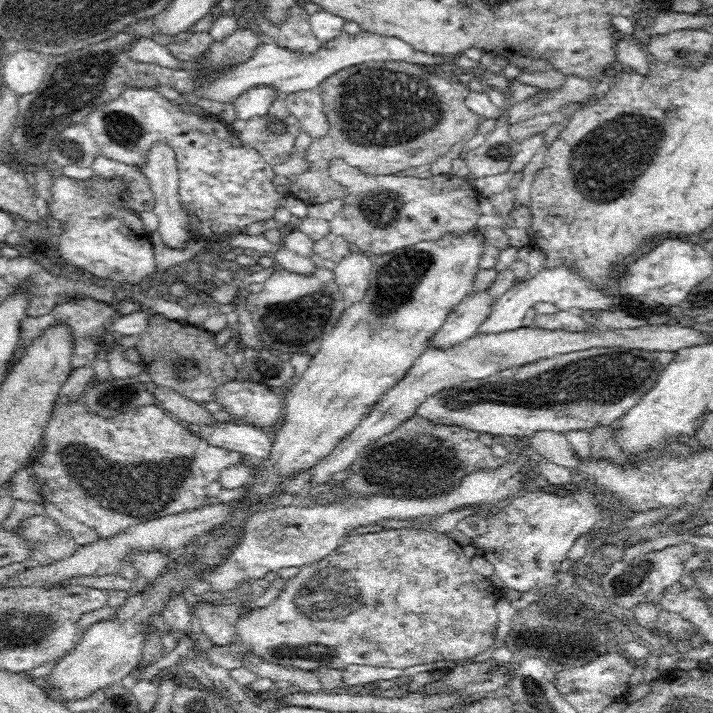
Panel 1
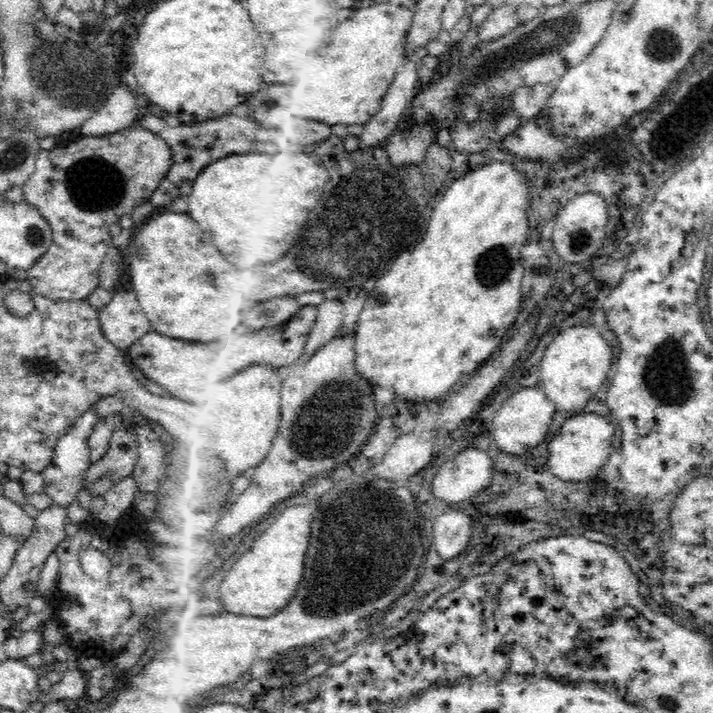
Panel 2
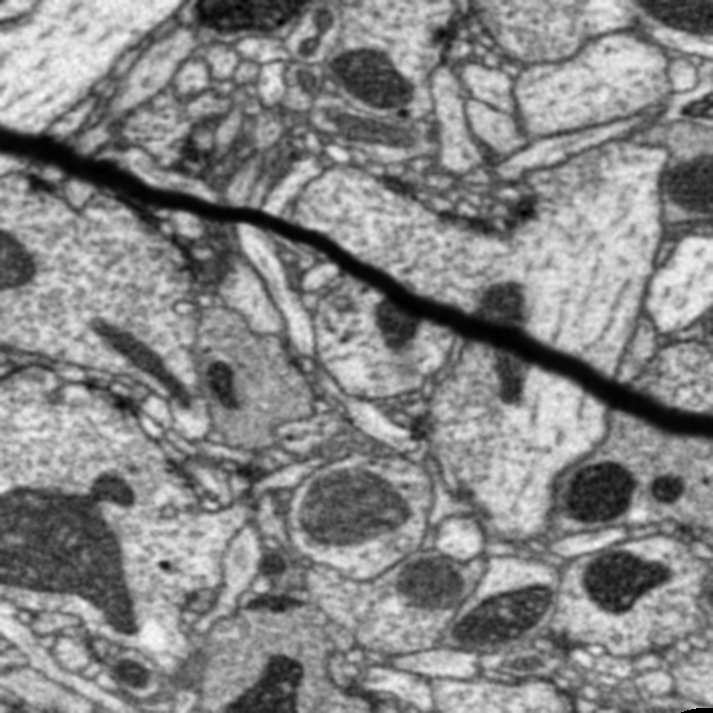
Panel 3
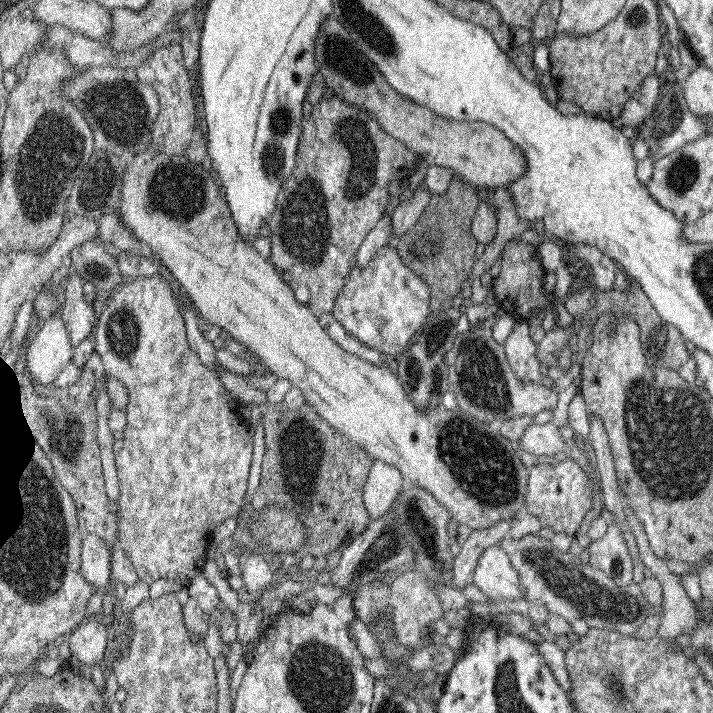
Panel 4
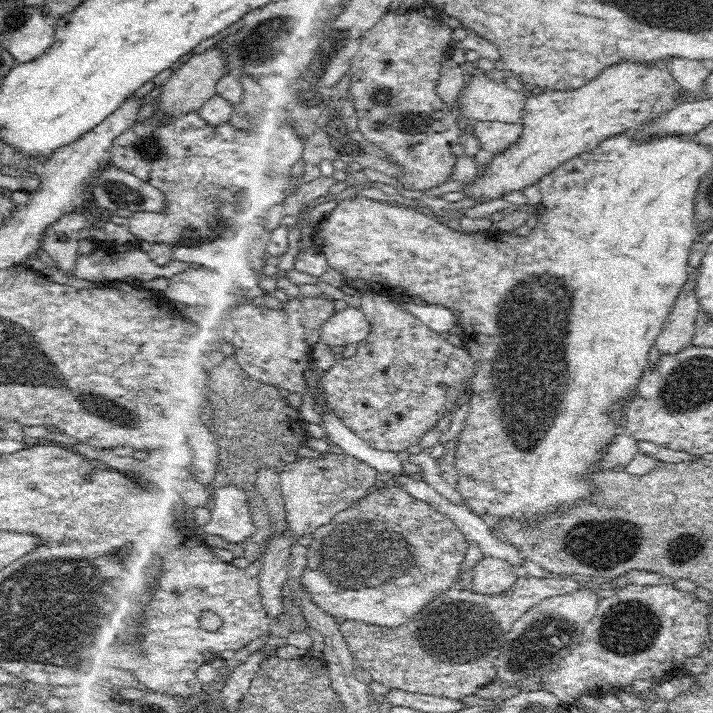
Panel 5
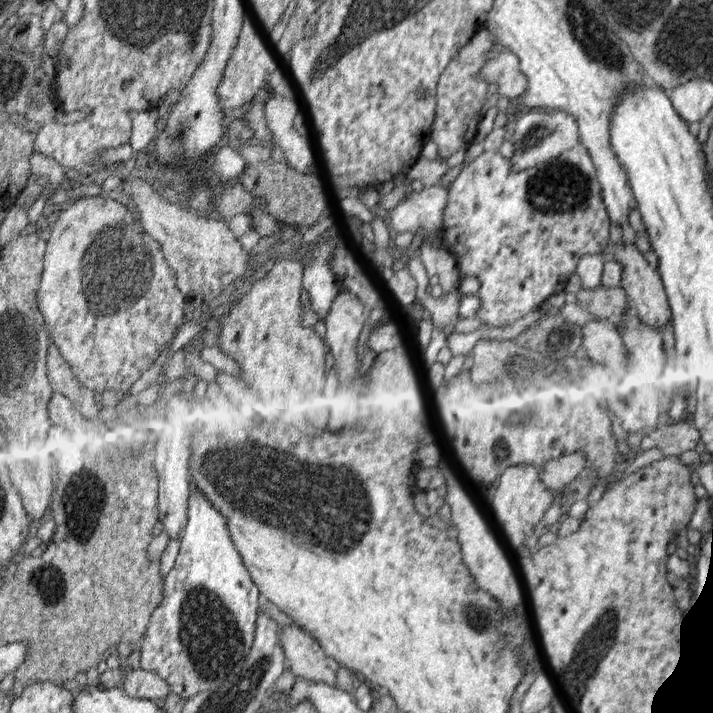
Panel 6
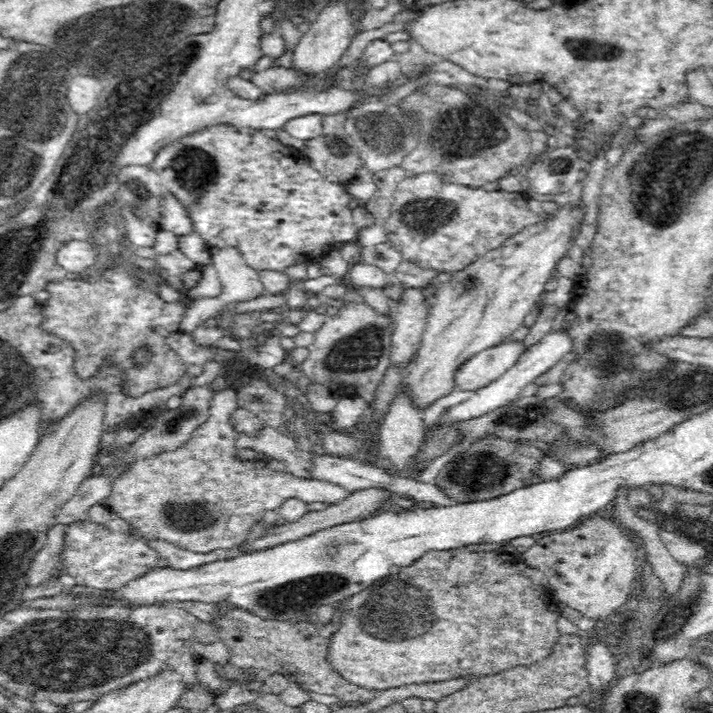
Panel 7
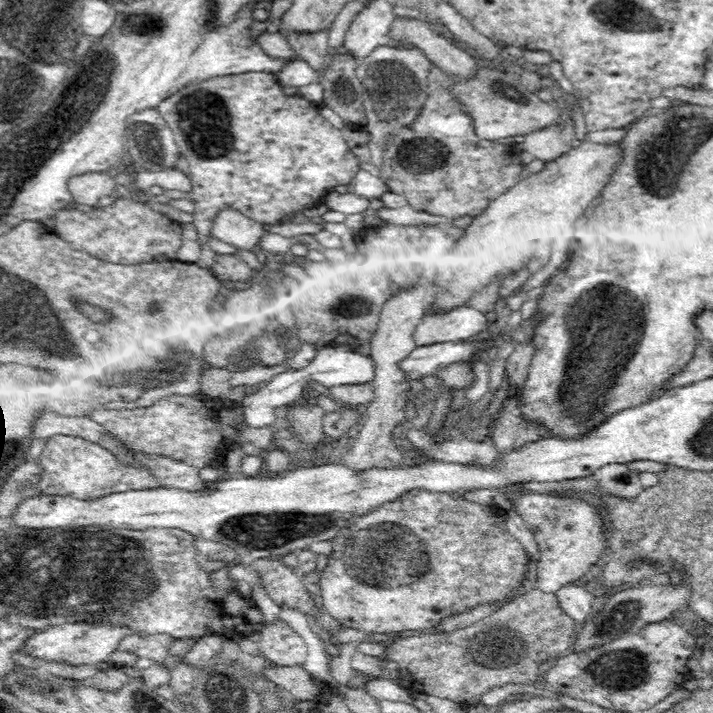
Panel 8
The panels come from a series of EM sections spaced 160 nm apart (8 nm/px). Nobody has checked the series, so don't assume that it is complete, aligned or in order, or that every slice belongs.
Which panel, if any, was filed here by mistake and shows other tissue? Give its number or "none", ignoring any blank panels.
2

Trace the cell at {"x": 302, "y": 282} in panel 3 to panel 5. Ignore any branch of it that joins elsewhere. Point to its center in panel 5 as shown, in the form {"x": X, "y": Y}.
{"x": 346, "y": 327}

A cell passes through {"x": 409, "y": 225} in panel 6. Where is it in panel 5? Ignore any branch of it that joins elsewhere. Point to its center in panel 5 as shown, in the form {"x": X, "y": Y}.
{"x": 196, "y": 288}

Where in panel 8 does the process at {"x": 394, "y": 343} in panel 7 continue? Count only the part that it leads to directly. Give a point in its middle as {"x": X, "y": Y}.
{"x": 374, "y": 448}

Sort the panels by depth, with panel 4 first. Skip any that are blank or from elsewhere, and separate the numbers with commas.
4, 1, 7, 8, 6, 5, 3

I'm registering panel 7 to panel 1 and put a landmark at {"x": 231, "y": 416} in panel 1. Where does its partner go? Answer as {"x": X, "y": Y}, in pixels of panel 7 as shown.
{"x": 300, "y": 438}

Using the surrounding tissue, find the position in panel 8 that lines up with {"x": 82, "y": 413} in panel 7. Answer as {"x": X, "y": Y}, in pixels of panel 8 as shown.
{"x": 73, "y": 339}

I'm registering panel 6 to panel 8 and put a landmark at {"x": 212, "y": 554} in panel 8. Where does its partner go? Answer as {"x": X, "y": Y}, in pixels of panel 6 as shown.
{"x": 157, "y": 96}

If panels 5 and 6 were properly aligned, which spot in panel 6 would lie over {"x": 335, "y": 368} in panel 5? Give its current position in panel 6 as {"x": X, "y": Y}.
{"x": 312, "y": 285}

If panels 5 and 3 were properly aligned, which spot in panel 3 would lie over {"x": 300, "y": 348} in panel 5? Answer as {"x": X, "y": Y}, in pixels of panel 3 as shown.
{"x": 294, "y": 289}

